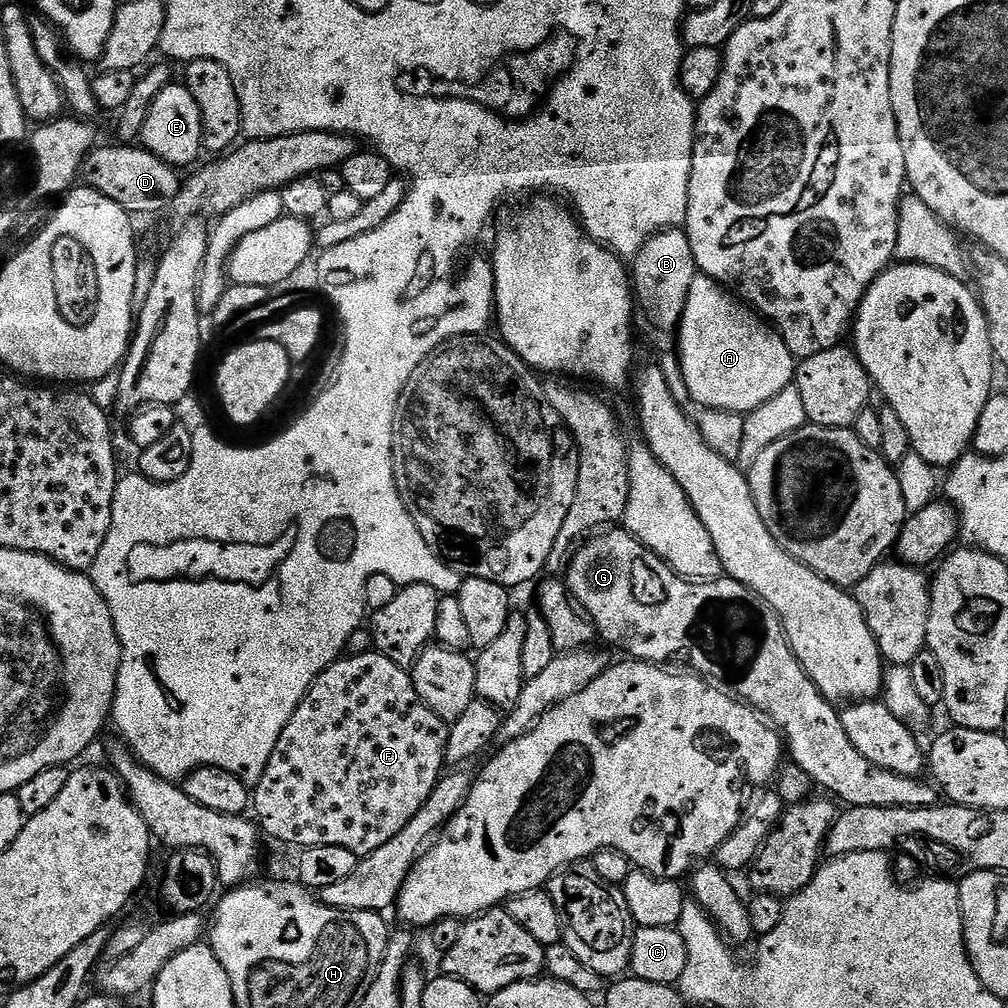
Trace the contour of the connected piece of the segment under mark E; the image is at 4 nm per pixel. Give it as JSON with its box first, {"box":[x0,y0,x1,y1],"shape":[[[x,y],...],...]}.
{"box":[139,82,204,170],"shape":[[[183,82],[167,84],[154,98],[146,114],[146,122],[140,131],[139,143],[147,152],[162,158],[162,162],[171,164],[177,170],[184,170],[187,164],[194,163],[202,156],[204,146],[202,114],[198,110],[198,102],[194,102],[194,94],[190,94],[190,90]]]}

